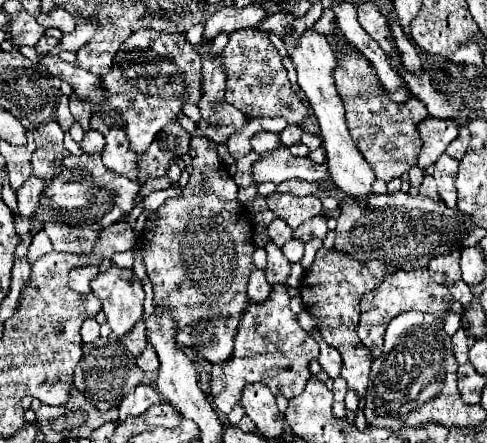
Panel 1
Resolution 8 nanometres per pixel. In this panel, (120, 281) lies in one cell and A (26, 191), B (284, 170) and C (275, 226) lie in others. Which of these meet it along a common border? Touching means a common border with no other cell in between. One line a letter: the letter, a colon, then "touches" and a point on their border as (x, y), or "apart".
A: apart
B: apart
C: apart

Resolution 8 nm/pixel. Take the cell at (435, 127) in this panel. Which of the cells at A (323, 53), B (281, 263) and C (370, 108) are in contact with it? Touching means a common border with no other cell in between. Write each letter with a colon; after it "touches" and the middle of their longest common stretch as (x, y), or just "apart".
A: apart
B: apart
C: touches (421, 144)

